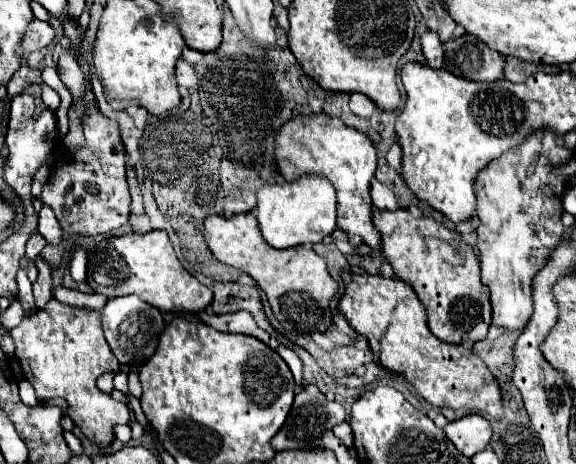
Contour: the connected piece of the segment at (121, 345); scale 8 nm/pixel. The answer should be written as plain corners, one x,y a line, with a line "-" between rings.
122,295
122,297
108,299
108,303
104,305
102,331
112,353
120,361
120,365
128,365
132,371
138,371
148,361
148,357
154,353
160,333
164,331
164,319
156,307
144,303
140,297

